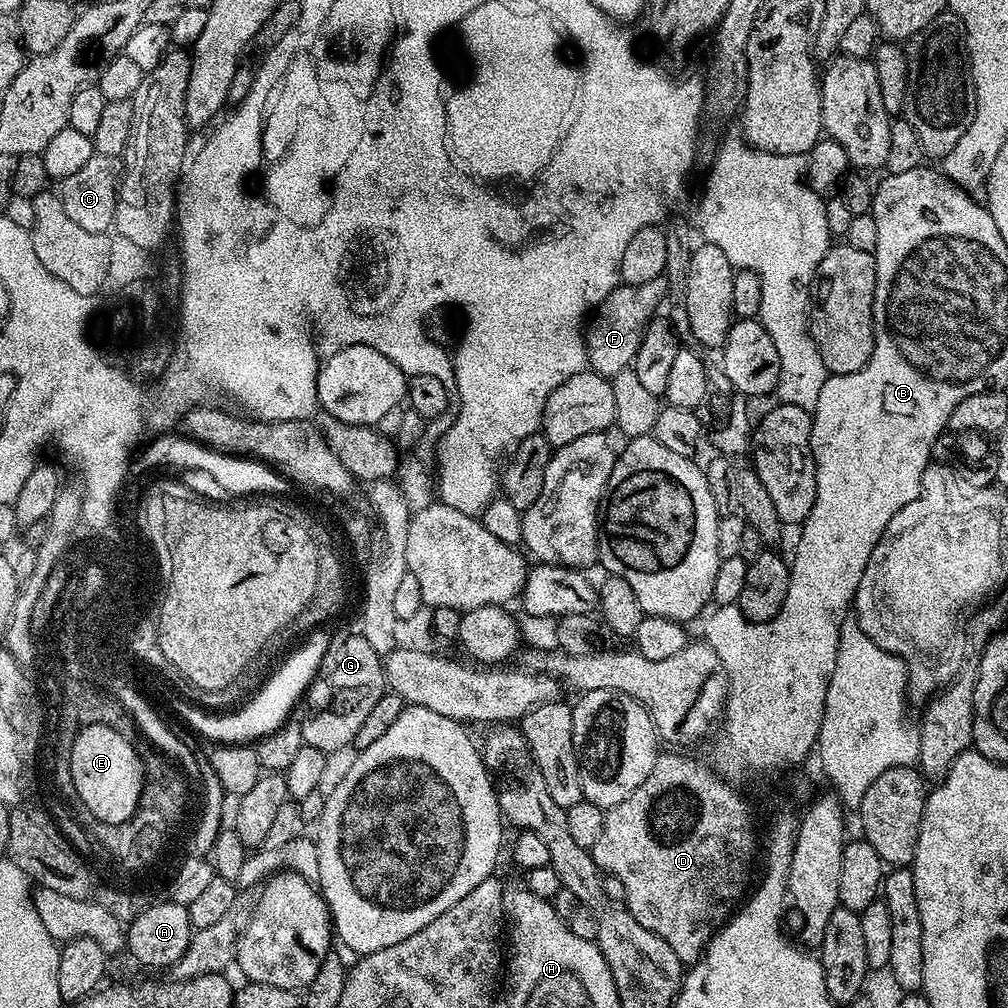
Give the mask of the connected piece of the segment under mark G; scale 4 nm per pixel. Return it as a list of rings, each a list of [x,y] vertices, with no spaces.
[[[337,631],[330,641],[318,671],[319,682],[309,685],[302,700],[304,716],[299,717],[304,742],[325,754],[333,754],[346,746],[348,748],[359,727],[386,693],[382,658],[359,631],[346,631]]]

